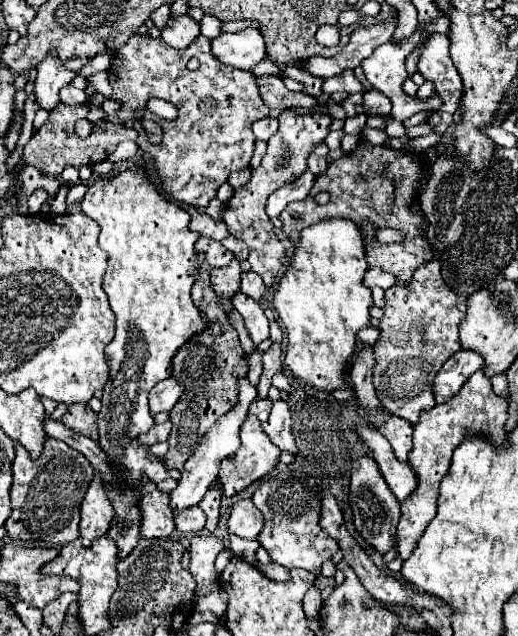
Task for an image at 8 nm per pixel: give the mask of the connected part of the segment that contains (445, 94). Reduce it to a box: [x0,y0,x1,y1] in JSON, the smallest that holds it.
[418,33,462,133]

